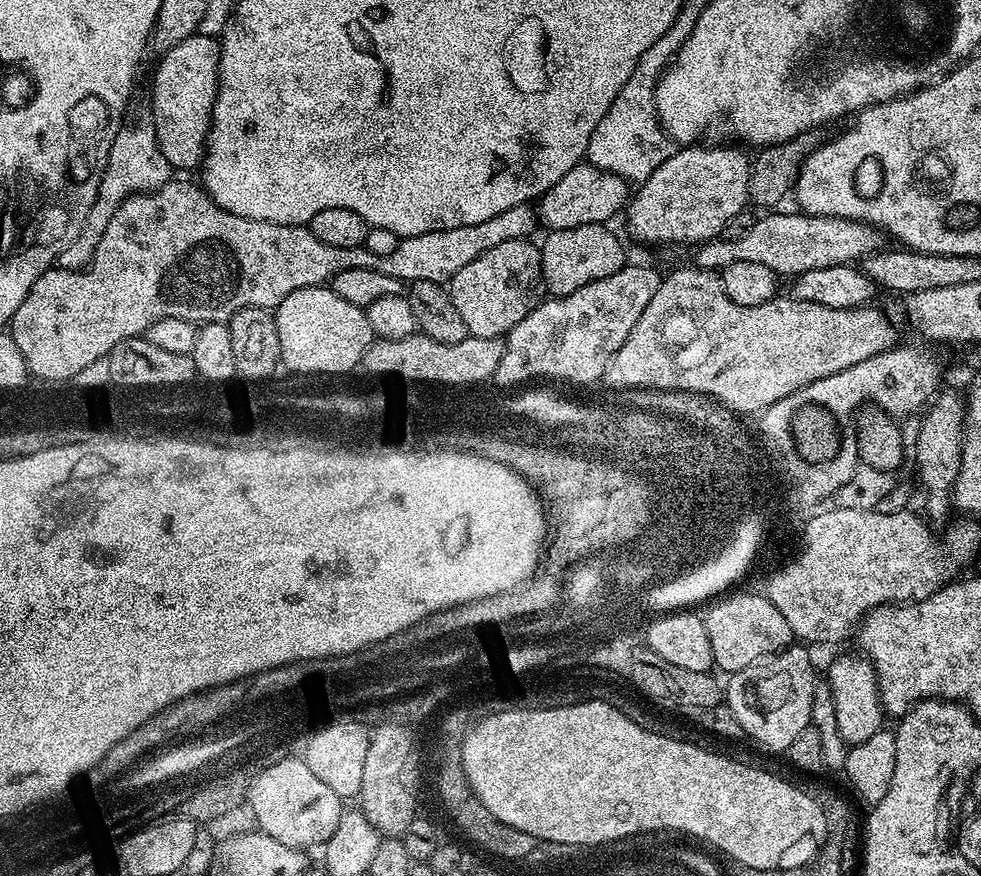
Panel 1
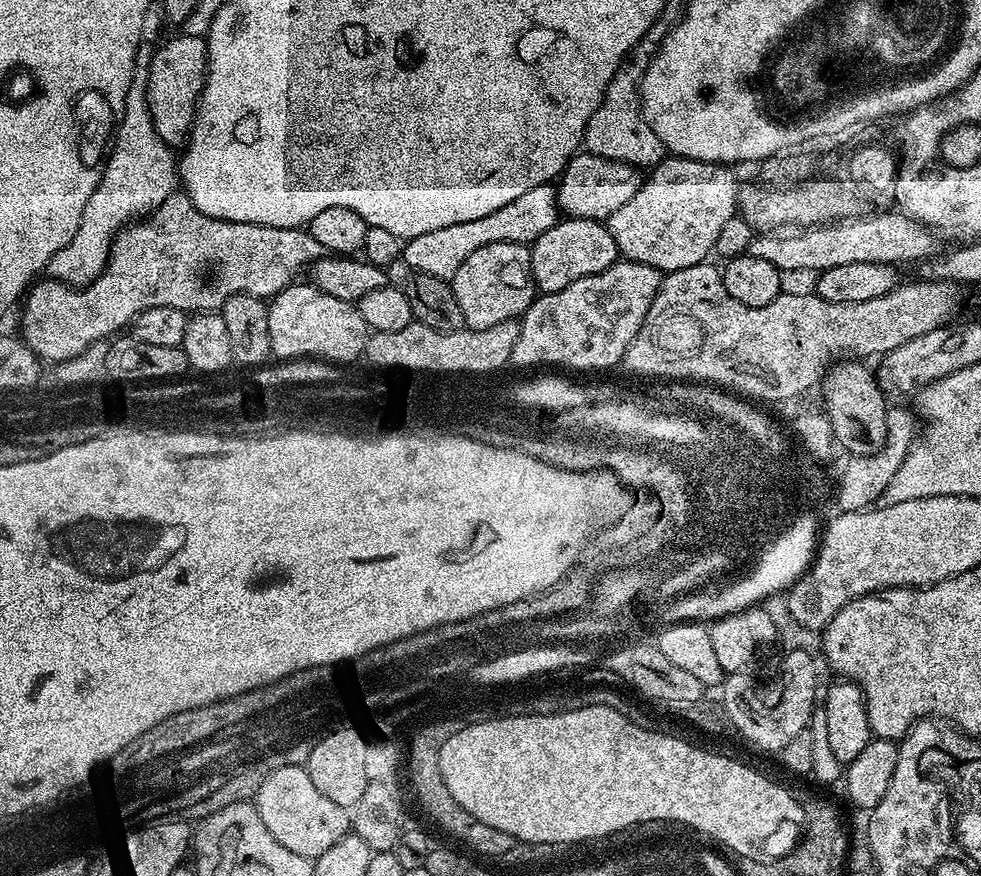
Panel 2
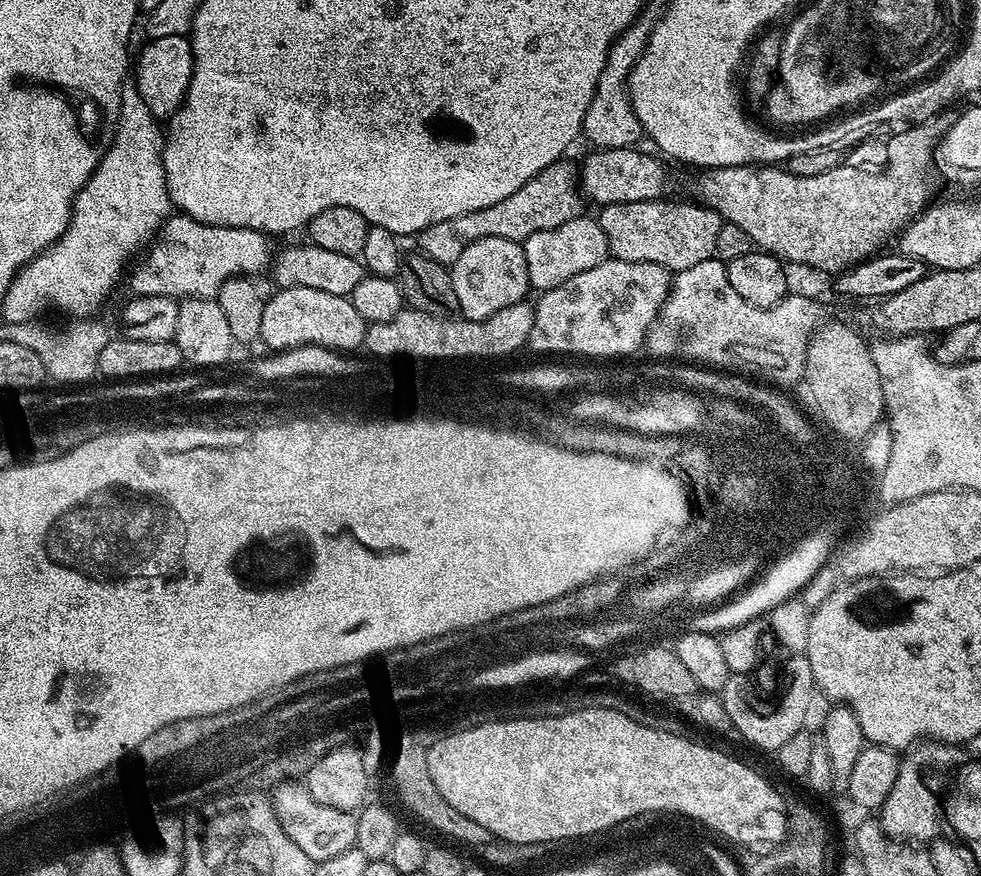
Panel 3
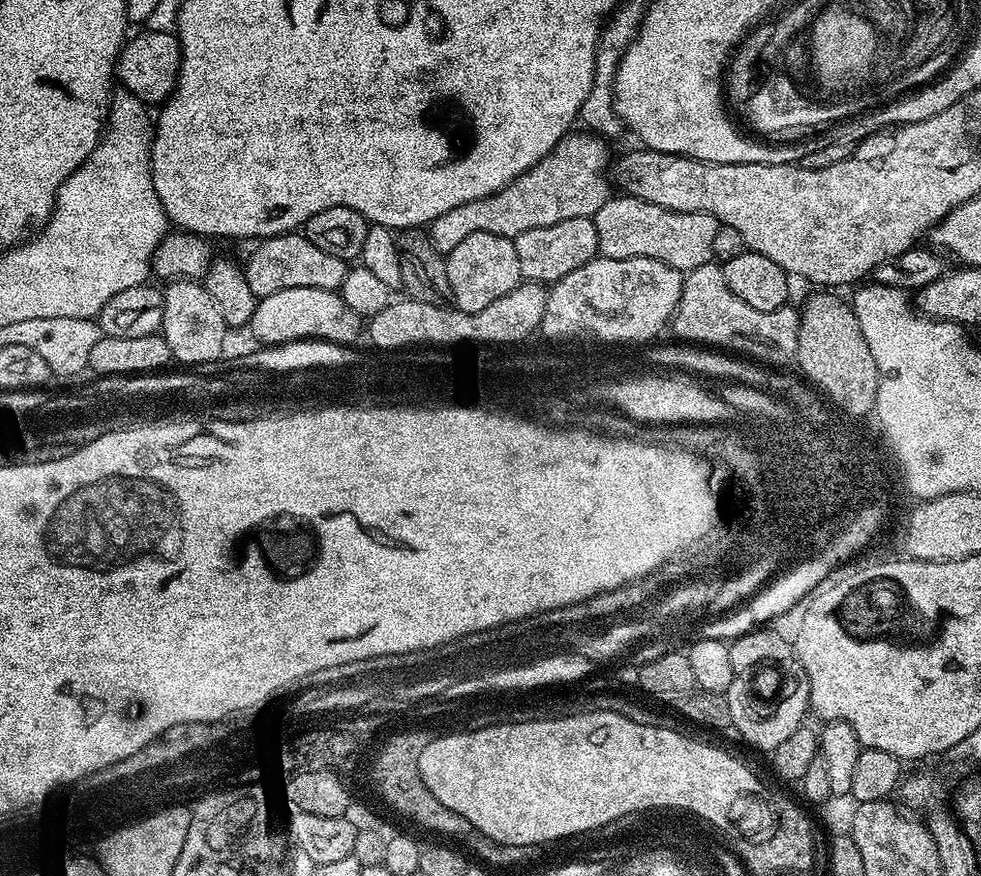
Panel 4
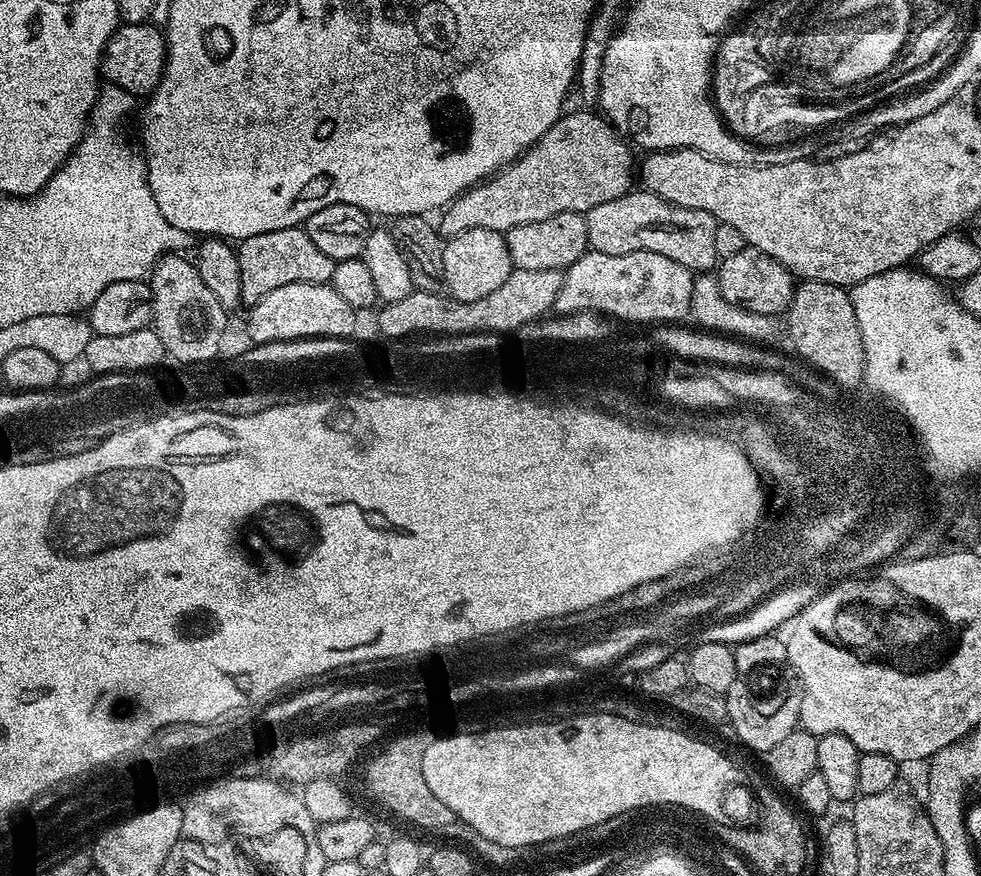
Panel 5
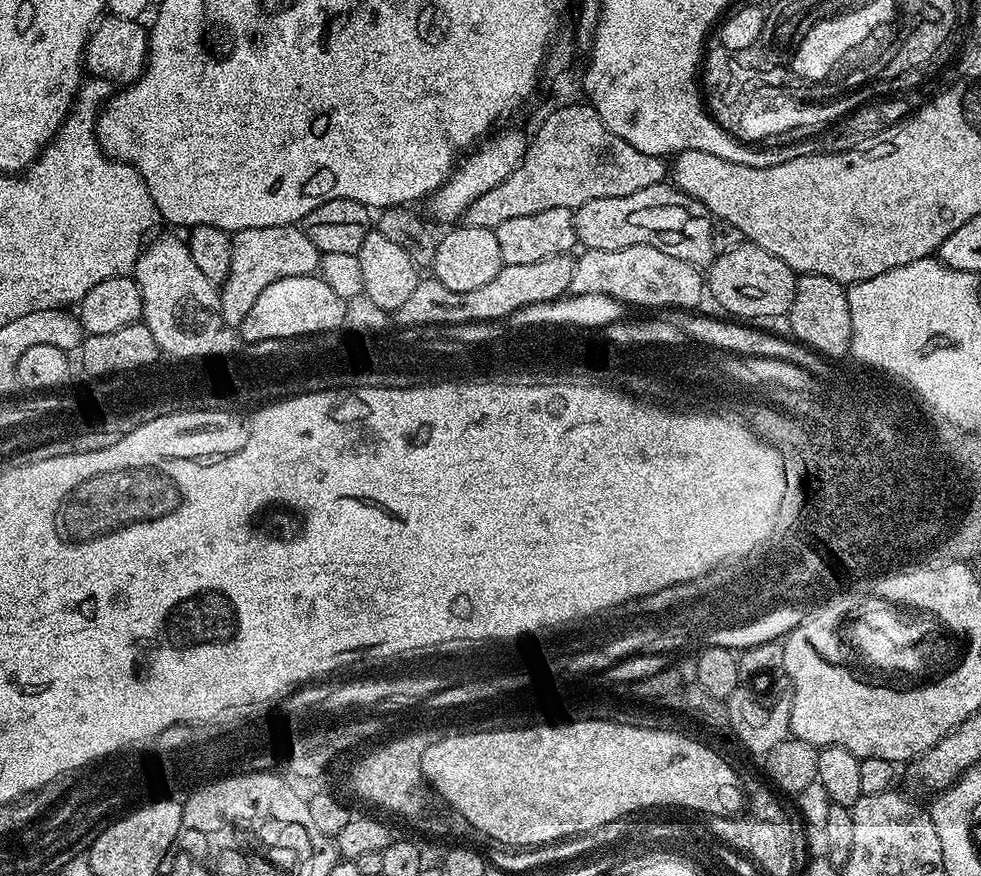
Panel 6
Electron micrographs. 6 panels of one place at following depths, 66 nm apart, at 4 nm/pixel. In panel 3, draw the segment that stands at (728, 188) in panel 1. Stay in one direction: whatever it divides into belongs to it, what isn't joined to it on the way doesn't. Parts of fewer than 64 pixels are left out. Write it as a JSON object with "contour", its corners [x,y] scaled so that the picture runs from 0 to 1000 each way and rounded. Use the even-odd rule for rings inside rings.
{"contour":[[[681,227],[617,233],[611,239],[614,267],[618,267],[621,289],[627,296],[667,299],[688,313],[729,293],[728,276],[736,255],[733,244],[713,231],[692,233]]]}

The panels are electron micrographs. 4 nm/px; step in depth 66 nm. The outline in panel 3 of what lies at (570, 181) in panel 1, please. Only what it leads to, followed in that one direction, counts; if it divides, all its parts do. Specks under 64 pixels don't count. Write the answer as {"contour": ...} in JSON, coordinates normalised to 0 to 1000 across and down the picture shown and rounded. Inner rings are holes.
{"contour":[[[651,168],[614,169],[600,172],[595,188],[589,192],[589,209],[592,220],[608,235],[637,233],[651,228],[672,228],[681,215],[681,196],[676,182],[668,183],[661,174],[651,174]]]}

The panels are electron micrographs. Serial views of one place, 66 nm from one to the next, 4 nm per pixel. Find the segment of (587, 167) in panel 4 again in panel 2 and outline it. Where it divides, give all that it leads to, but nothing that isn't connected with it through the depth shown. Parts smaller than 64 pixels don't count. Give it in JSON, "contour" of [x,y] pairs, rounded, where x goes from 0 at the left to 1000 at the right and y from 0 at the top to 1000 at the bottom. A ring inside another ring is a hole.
{"contour":[[[563,210],[544,212],[544,217],[536,217],[536,221],[524,226],[524,231],[516,231],[512,240],[504,240],[504,244],[495,244],[495,249],[487,249],[483,253],[467,253],[463,258],[451,258],[451,263],[437,263],[434,267],[426,267],[411,280],[410,297],[420,305],[421,312],[429,311],[438,313],[442,317],[460,321],[461,315],[467,313],[467,304],[471,304],[471,299],[475,299],[475,295],[479,295],[483,285],[491,285],[491,281],[499,281],[504,276],[524,276],[540,281],[552,267],[557,267],[557,263],[561,263],[561,258],[565,258],[572,247],[571,234],[567,232],[566,213]]]}

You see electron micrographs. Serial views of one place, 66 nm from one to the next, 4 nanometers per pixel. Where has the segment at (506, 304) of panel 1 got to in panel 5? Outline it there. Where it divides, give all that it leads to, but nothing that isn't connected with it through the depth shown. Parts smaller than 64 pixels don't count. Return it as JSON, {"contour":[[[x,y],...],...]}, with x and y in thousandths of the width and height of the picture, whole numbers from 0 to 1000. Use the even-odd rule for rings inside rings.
{"contour":[[[475,263],[475,267],[458,269],[453,274],[451,285],[451,323],[454,324],[456,337],[463,342],[471,345],[487,345],[487,340],[495,340],[495,336],[508,331],[516,317],[524,309],[520,285],[518,284],[518,272],[515,266],[505,265],[504,263]]]}

